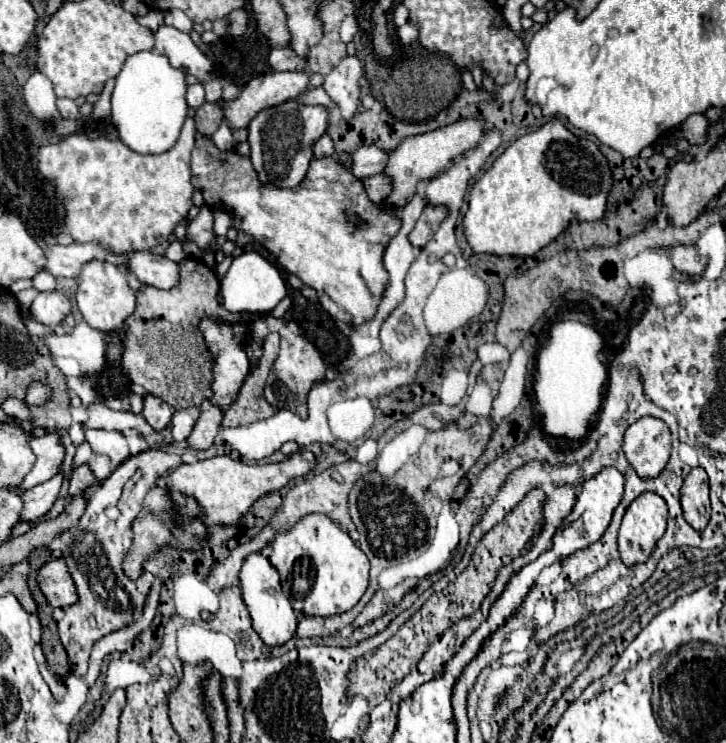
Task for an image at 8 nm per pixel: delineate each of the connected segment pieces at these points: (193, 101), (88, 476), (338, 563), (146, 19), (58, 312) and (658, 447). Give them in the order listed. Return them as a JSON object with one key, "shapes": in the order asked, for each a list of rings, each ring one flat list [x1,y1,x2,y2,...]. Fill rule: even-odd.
{"shapes":[[[196,84,196,86,188,86,188,94,186,94,186,100,188,100,188,106,198,110,206,98,204,98,204,86,202,84]],[[82,464,82,466,78,466,78,468,72,470,72,476,70,476,68,482,70,482,70,490,68,490,70,496,78,496,86,488,90,488,96,482,96,478,94,478,90,466,88,464]],[[324,514,304,516,290,530,278,532,270,548,272,566,280,572,284,594,296,612,306,616,336,616,354,608,368,588,370,564,366,554]],[[150,10,146,16,134,16,134,18,138,24,150,28,152,32,162,24,162,12,158,12,158,10]],[[40,292,34,298,30,312,34,314,36,322,46,326,58,326,70,314,70,298,62,292]],[[650,416,636,420,624,434,624,454,640,478,656,478,670,458,668,426]]]}

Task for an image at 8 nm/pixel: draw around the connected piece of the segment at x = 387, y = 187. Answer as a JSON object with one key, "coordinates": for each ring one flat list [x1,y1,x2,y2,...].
{"coordinates":[[376,174,372,178,366,178,364,180,364,188,368,192,368,198,376,204,384,202,390,192,392,192,392,178,388,174]]}

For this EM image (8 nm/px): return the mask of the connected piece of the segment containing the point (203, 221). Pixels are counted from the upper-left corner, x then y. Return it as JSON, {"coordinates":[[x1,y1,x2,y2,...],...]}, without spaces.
{"coordinates":[[206,204,200,206,200,214,188,224,186,236,196,242,200,250,206,250,214,242,214,214]]}

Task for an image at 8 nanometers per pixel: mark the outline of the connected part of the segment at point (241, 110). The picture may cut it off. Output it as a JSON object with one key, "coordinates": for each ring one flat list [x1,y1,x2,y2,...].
{"coordinates":[[272,72,250,80,238,98,224,100,224,118,232,130,248,126,248,120,264,108,280,106,296,98,308,86,306,72]]}

